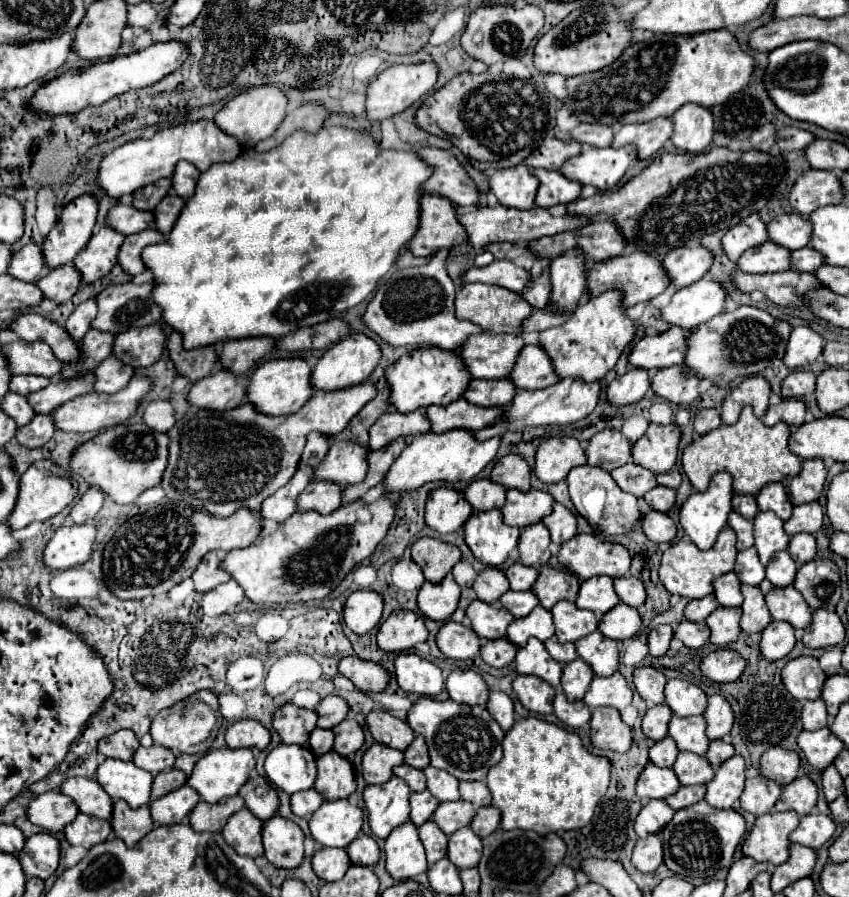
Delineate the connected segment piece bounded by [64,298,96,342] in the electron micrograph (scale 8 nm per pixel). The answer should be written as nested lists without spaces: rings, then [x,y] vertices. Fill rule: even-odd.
[[[90,298],[88,302],[82,302],[66,320],[66,330],[68,334],[80,342],[80,338],[84,338],[84,334],[92,328],[92,318],[96,318],[96,298]]]

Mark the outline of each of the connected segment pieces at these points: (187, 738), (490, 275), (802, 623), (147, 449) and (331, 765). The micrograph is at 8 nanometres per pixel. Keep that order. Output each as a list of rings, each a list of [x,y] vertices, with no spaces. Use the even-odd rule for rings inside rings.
[[[200,690],[186,700],[162,710],[156,714],[150,726],[150,734],[156,744],[170,748],[174,752],[186,752],[186,754],[198,754],[210,748],[210,736],[212,730],[216,730],[216,714],[218,712],[218,698],[210,690]]]
[[[494,260],[490,266],[484,266],[484,268],[472,266],[464,274],[464,284],[468,282],[496,284],[496,286],[520,292],[524,290],[524,286],[528,286],[528,282],[532,282],[532,276],[528,274],[528,270],[512,264],[510,260]]]
[[[772,588],[766,594],[766,604],[774,620],[790,622],[794,628],[806,628],[810,624],[810,608],[802,594],[792,588]]]
[[[142,422],[120,424],[100,432],[96,438],[82,444],[70,462],[70,468],[76,474],[80,474],[90,486],[100,486],[102,492],[112,496],[118,504],[136,502],[144,490],[158,486],[164,466],[168,466],[168,436]]]
[[[338,752],[318,756],[318,776],[314,788],[324,796],[324,800],[348,798],[356,790],[352,764]]]

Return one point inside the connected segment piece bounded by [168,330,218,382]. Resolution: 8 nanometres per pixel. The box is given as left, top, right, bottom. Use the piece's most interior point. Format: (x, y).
(194, 364)

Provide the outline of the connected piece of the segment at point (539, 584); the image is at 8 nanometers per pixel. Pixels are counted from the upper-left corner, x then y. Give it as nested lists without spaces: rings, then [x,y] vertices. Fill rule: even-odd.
[[[544,564],[538,570],[538,578],[536,584],[532,586],[532,592],[538,596],[540,604],[550,610],[558,600],[576,600],[578,596],[578,578],[566,568],[566,572],[562,568],[552,568],[550,564]],[[564,574],[566,574],[566,582],[564,582]]]

